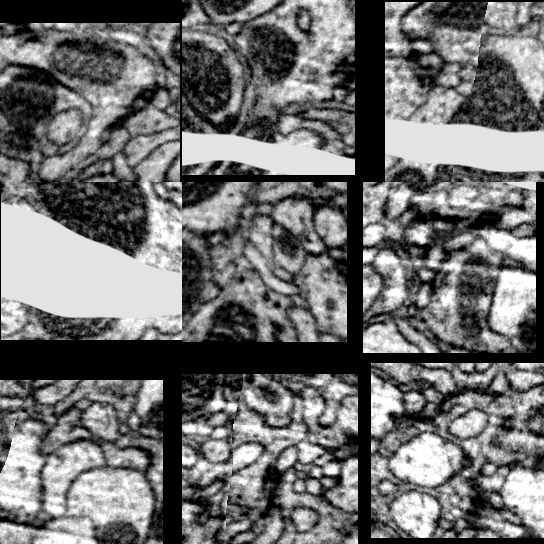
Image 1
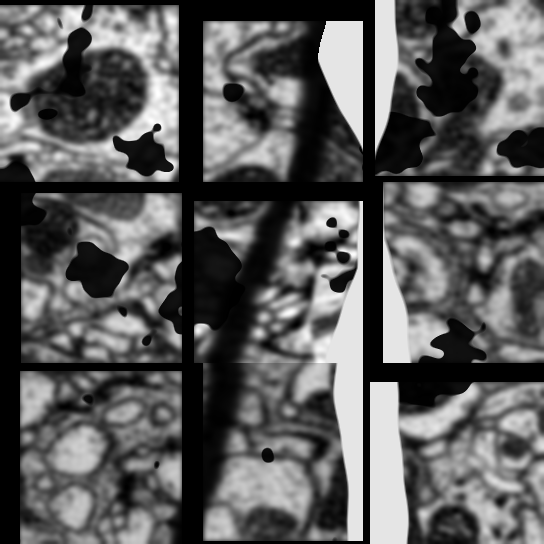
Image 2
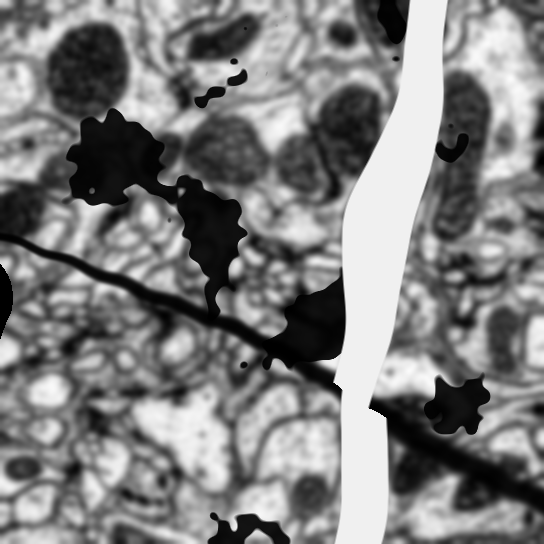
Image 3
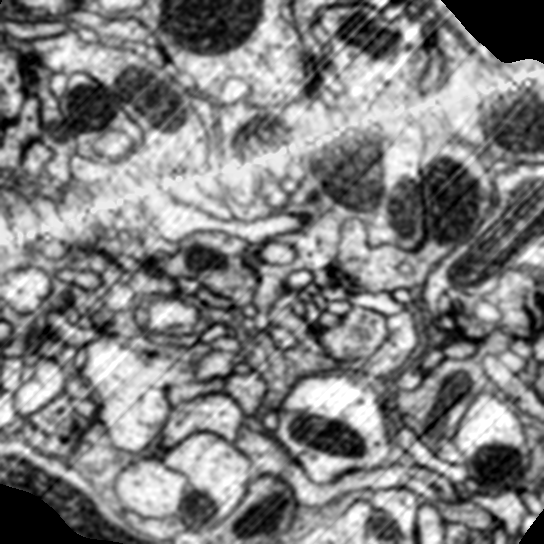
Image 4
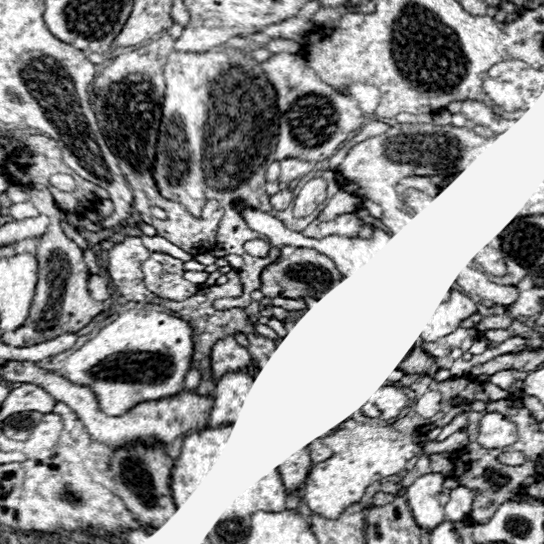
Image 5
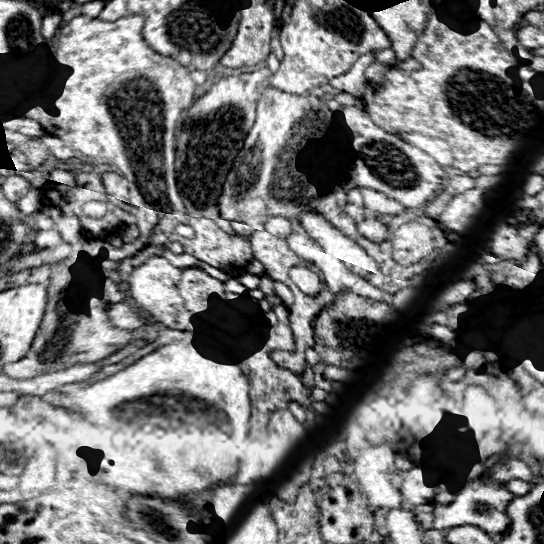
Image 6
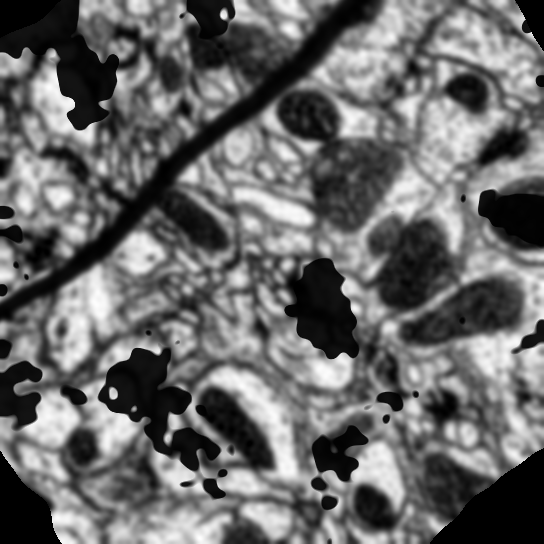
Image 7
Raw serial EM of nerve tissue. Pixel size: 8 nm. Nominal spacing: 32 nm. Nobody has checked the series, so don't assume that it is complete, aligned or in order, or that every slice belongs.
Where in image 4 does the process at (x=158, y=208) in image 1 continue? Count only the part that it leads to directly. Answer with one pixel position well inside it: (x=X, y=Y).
(x=216, y=11)

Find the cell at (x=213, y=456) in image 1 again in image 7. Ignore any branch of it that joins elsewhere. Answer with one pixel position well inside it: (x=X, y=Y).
(x=264, y=169)

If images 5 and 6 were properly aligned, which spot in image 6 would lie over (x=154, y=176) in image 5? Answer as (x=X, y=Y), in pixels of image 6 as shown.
(x=215, y=205)

